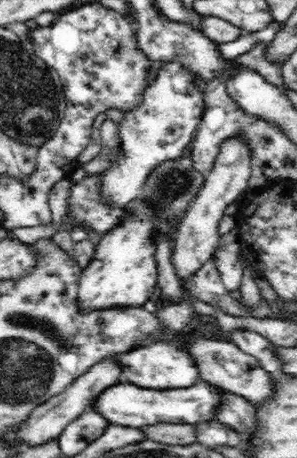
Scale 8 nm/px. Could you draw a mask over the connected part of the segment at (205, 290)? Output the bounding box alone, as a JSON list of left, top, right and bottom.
[184,257,277,319]

